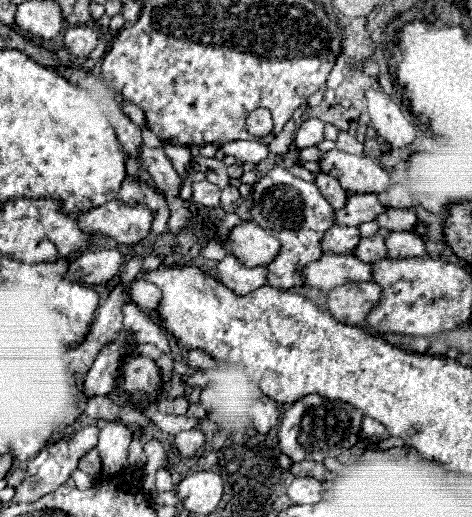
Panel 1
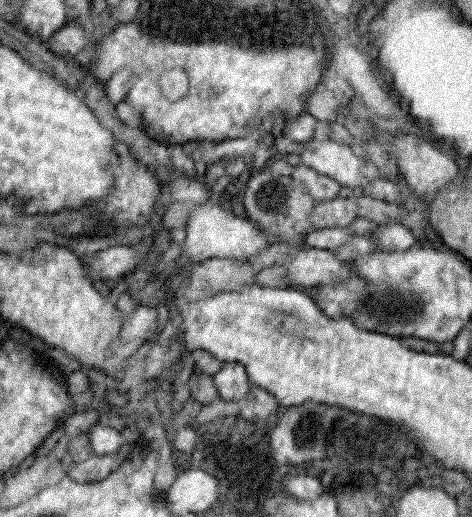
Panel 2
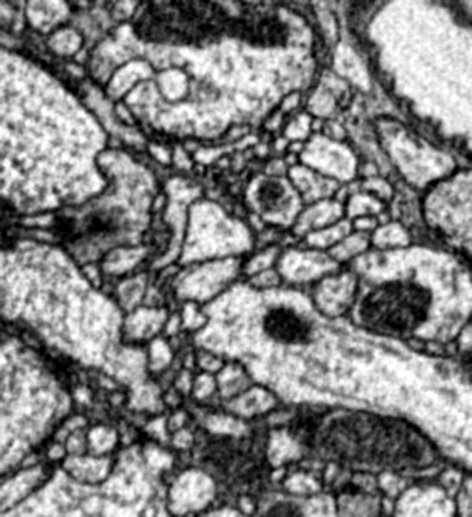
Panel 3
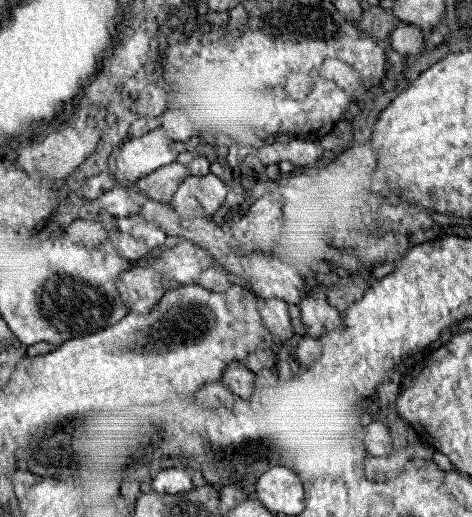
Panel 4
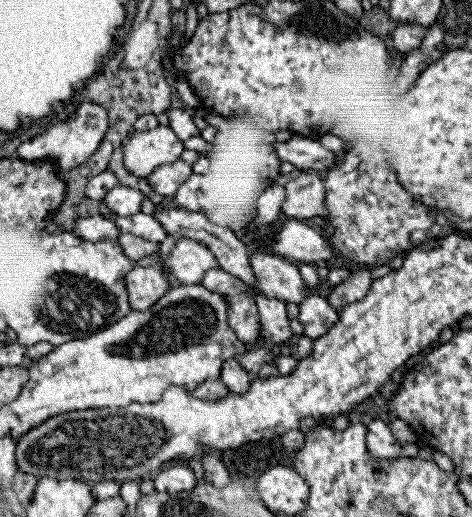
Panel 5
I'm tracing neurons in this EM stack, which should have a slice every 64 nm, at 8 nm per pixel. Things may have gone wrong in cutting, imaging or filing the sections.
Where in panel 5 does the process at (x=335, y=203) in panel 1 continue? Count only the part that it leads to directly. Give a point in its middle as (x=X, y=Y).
(x=166, y=181)

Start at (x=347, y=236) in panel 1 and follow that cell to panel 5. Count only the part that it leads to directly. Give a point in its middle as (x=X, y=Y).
(x=145, y=226)

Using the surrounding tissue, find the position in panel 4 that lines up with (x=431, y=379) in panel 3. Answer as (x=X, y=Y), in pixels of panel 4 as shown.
(x=40, y=379)

